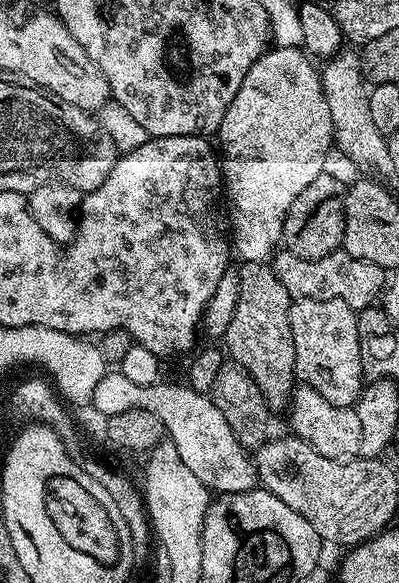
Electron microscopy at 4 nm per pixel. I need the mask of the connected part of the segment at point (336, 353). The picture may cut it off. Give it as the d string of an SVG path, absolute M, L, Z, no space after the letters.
M297 298L290 308L296 377L331 405L355 407L366 385L356 316L357 311L342 304L342 300Z

